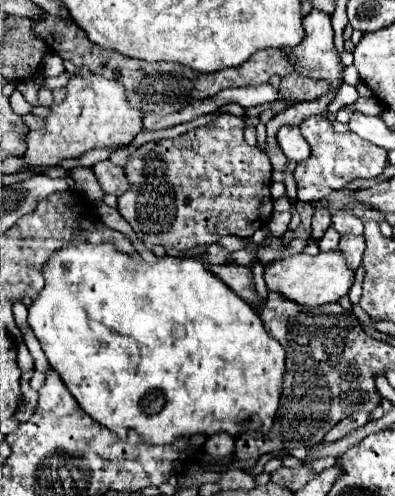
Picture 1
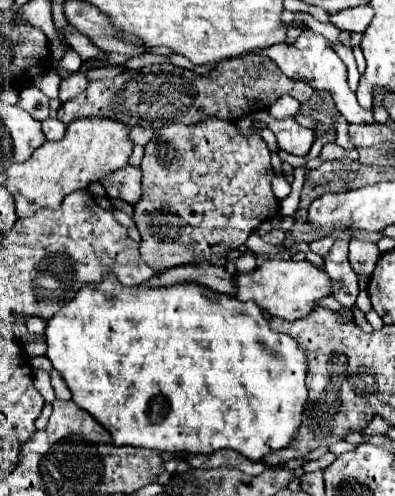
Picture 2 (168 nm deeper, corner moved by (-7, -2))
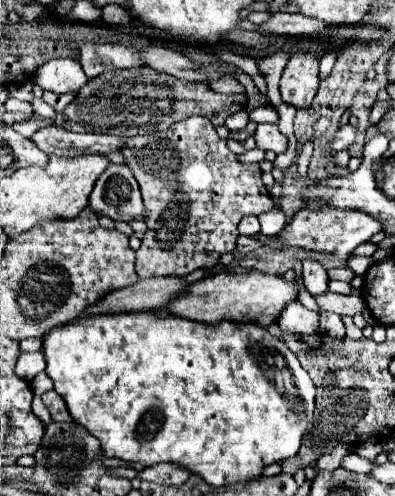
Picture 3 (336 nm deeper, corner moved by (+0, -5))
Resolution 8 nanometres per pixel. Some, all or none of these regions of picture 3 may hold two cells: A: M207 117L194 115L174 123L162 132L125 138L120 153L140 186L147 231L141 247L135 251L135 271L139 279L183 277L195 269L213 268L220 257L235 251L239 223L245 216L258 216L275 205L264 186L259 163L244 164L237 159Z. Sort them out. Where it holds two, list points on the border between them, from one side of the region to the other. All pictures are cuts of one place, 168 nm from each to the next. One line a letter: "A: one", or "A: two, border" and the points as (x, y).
A: one

